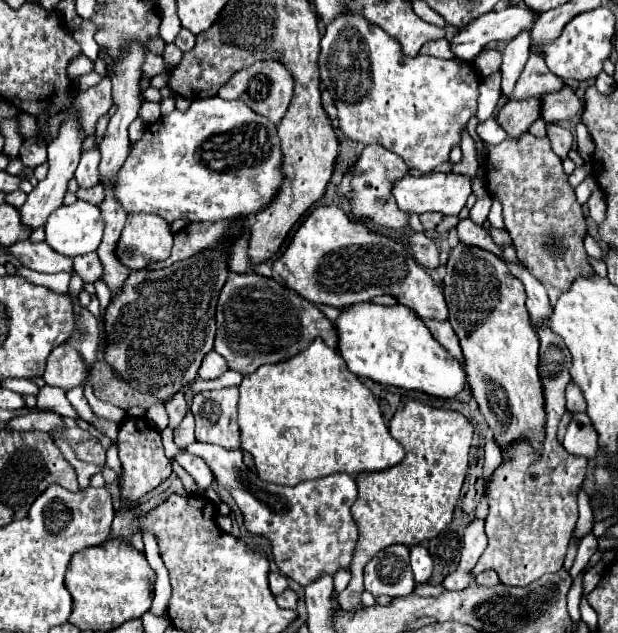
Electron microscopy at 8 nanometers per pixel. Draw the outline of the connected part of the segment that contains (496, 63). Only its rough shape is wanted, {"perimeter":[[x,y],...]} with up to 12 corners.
{"perimeter":[[482,51],[474,69],[482,77],[500,69],[502,53]]}

